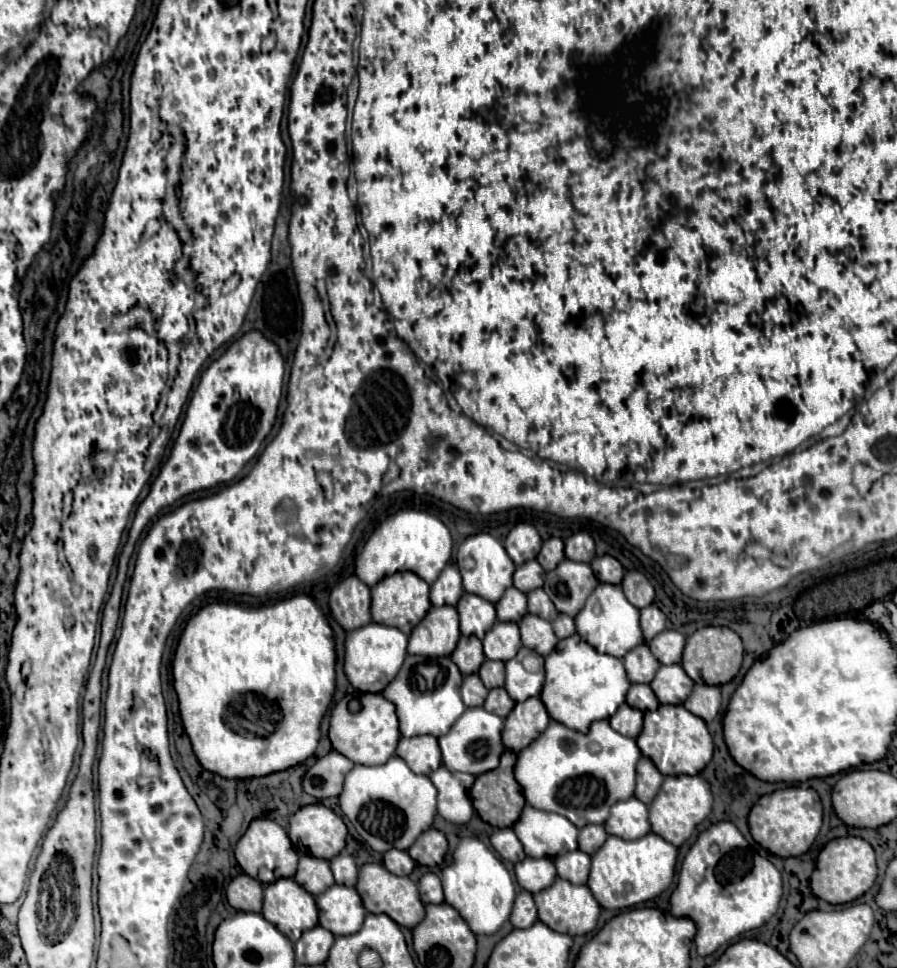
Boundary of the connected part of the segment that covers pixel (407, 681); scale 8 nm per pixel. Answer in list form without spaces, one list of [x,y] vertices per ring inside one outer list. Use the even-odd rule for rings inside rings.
[[[407,655],[401,671],[393,679],[393,683],[389,683],[389,687],[385,687],[383,691],[383,697],[395,705],[401,735],[403,737],[445,735],[445,731],[449,731],[449,727],[465,711],[465,705],[459,693],[461,681],[463,681],[463,675],[449,657]]]

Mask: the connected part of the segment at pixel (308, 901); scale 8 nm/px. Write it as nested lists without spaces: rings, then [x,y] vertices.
[[[277,879],[263,889],[263,917],[293,943],[303,931],[317,925],[317,905],[295,879]]]

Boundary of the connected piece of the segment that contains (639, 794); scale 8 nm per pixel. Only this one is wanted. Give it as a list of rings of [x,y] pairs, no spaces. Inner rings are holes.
[[[641,757],[637,763],[637,787],[635,787],[635,797],[641,799],[645,805],[653,801],[657,795],[659,787],[663,783],[663,775],[657,771],[651,759]]]

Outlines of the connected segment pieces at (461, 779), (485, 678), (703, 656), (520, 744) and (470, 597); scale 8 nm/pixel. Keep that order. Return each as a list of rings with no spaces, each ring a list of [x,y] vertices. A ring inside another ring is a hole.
[[[441,765],[429,775],[429,779],[437,789],[437,813],[449,823],[467,823],[475,813],[469,799],[469,787],[473,785],[475,777],[467,773],[453,773]]]
[[[487,659],[479,669],[479,677],[481,677],[481,681],[485,683],[487,689],[503,687],[503,683],[505,683],[505,663]]]
[[[703,627],[703,629],[697,629],[691,637],[687,637],[681,665],[685,667],[685,673],[695,683],[723,685],[737,675],[741,661],[743,661],[743,643],[735,631],[727,627]]]
[[[539,697],[527,699],[525,703],[517,703],[513,711],[505,719],[505,731],[503,731],[503,743],[507,749],[519,753],[525,749],[531,741],[545,731],[549,725],[549,713],[545,711],[545,705]]]
[[[463,593],[463,597],[457,603],[457,613],[461,619],[461,633],[475,635],[479,639],[483,639],[483,635],[497,621],[495,605],[473,593]]]

